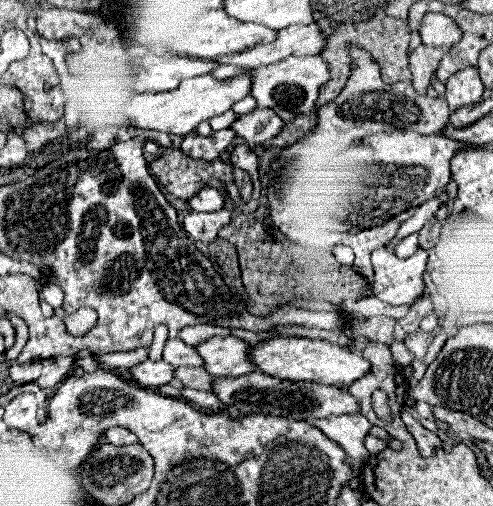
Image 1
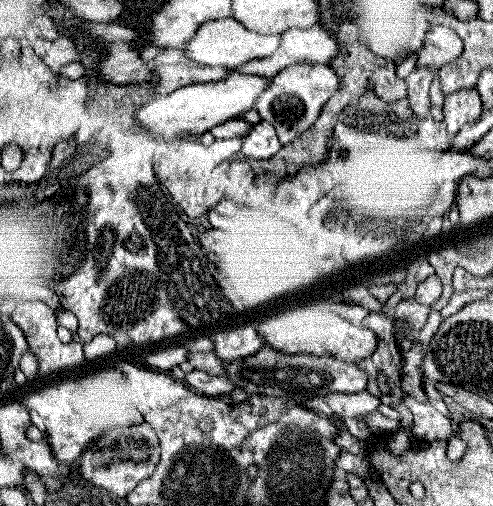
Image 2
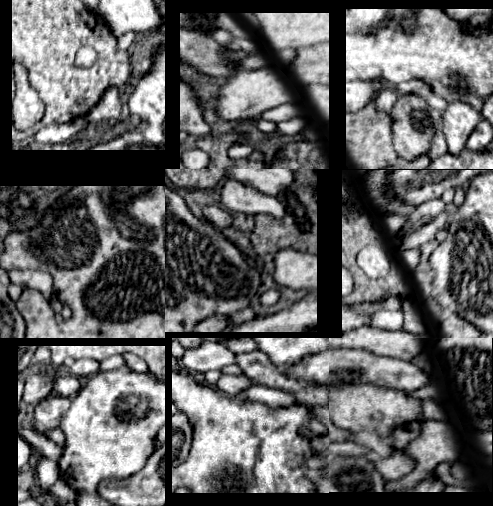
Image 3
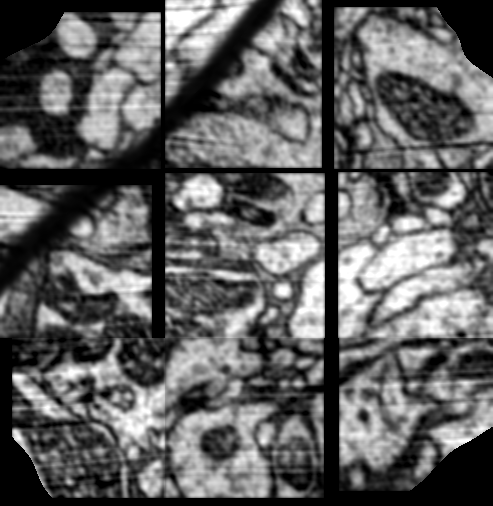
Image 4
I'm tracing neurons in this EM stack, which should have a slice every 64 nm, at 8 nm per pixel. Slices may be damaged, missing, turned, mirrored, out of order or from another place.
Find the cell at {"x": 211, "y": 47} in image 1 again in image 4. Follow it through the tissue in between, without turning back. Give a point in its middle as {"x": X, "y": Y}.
{"x": 151, "y": 107}

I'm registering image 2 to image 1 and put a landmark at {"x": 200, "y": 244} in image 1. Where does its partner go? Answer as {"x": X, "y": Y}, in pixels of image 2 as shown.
{"x": 213, "y": 262}

